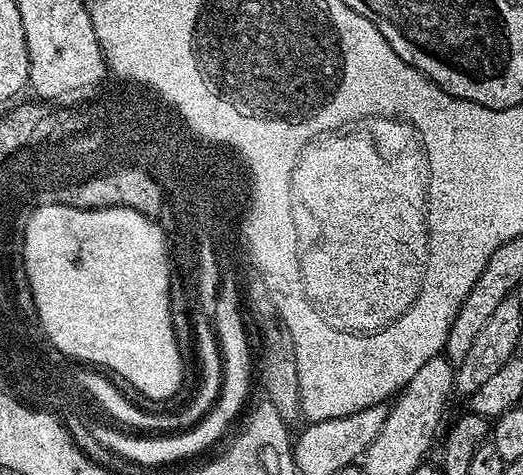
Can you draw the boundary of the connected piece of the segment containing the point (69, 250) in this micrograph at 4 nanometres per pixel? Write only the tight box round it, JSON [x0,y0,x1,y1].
[25,204,181,402]

